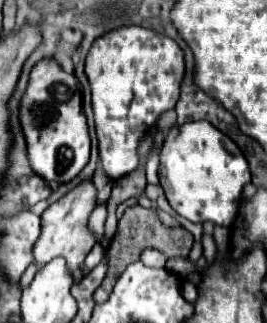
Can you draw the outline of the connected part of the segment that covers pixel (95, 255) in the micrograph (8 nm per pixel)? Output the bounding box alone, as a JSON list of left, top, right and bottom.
[85,245,103,271]

